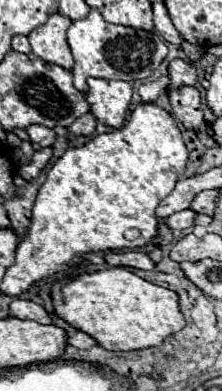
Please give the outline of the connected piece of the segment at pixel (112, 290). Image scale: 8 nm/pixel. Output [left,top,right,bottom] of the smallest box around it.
[51,267,185,351]

